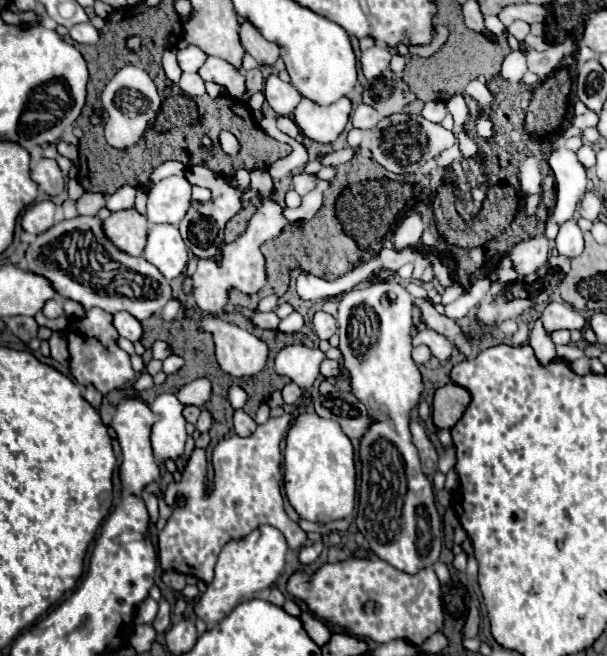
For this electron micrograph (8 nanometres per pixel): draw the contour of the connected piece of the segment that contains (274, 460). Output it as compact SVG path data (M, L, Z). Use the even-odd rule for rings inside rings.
M286 413L278 419L268 419L264 425L258 425L258 429L250 437L238 437L234 433L222 439L214 449L212 491L210 481L206 479L206 475L202 475L200 449L194 449L182 471L182 479L178 483L168 483L164 491L164 501L170 507L174 507L176 495L186 497L186 505L176 507L164 529L158 533L158 559L164 571L172 569L210 583L222 547L232 539L248 535L258 525L272 525L280 529L290 549L300 549L304 545L306 533L298 523L290 521L282 505L280 442L286 436L290 421L292 415Z

